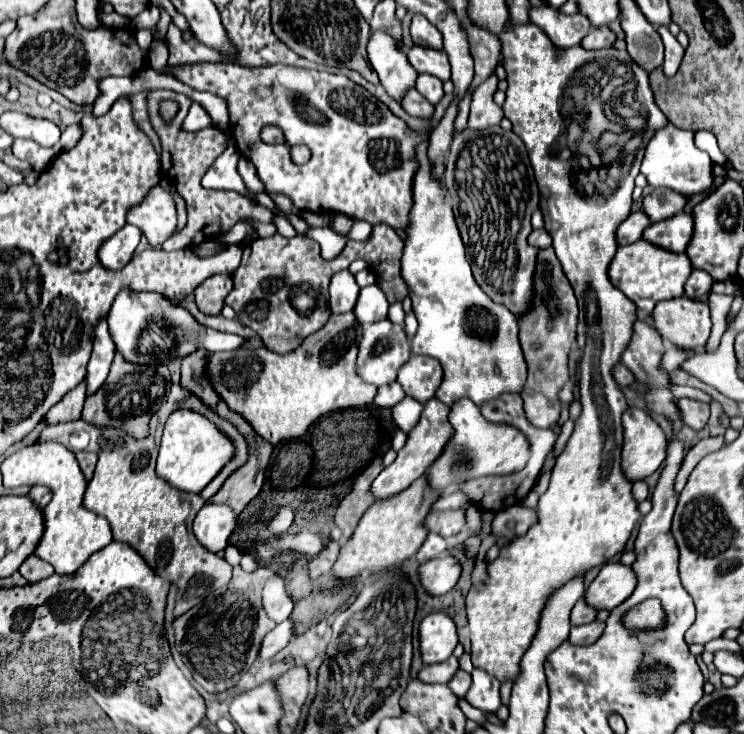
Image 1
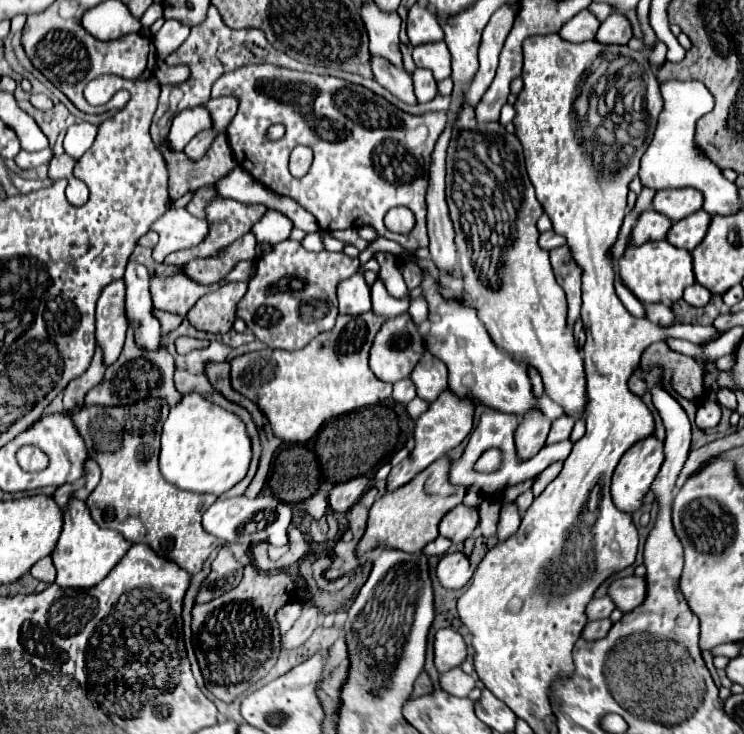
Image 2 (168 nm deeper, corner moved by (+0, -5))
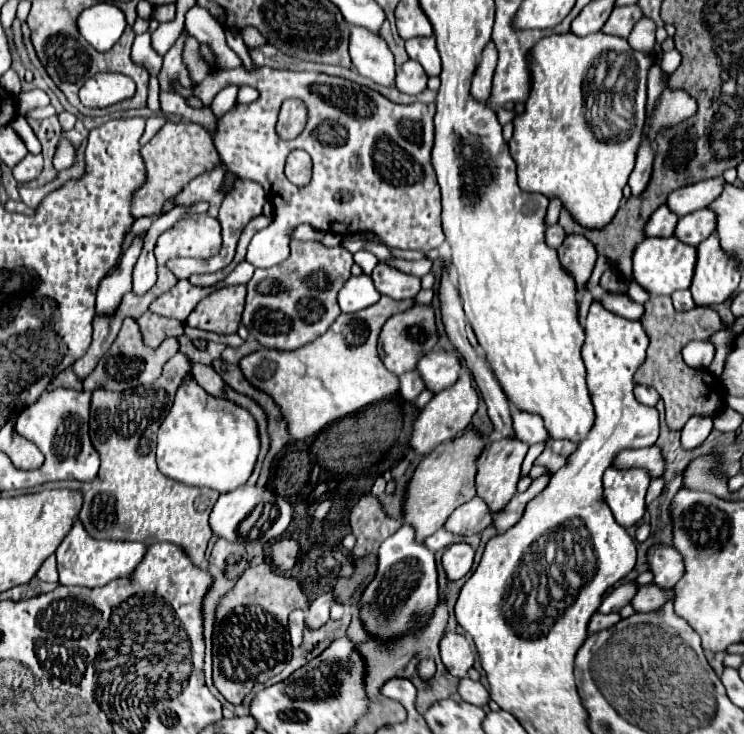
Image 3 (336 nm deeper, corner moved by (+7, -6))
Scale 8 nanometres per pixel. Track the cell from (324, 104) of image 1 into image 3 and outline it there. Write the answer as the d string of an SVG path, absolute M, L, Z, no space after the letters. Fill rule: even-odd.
M245 68L217 70L215 74L209 74L199 86L191 89L183 88L177 81L173 82L175 90L183 97L197 96L205 104L213 102L215 94L229 84L249 84L261 94L259 100L251 104L237 104L231 112L221 116L215 134L215 148L221 160L229 166L229 172L237 178L249 178L259 182L265 190L267 202L273 206L273 222L253 236L247 249L247 260L255 268L271 268L281 264L287 258L287 246L293 240L293 228L297 228L299 224L309 224L315 230L335 234L373 232L385 246L399 250L429 252L445 242L441 230L441 194L435 170L431 166L431 150L435 140L435 104L415 102L403 106L387 100L385 96L367 86L359 86L345 78L319 72L289 72L275 68L259 68L255 72L247 72ZM285 98L301 98L309 106L309 124L295 140L281 140L275 132L277 114ZM297 148L307 150L307 154L313 158L313 180L307 188L293 186L283 172L289 150Z

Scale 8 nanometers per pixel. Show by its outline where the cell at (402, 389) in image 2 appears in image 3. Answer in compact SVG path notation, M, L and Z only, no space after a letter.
M411 370L409 374L401 374L399 394L405 400L415 400L417 394L421 394L423 390L425 390L425 382L421 382L421 374L417 374L417 370Z

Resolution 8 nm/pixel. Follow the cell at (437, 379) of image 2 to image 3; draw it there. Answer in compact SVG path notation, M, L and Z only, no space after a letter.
M433 350L419 360L417 370L421 372L427 388L433 392L439 392L457 382L461 360L459 356L449 354L445 350Z

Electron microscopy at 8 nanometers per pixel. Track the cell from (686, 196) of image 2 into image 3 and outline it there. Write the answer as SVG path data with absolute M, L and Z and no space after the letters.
M711 178L711 180L697 182L693 186L679 188L673 194L669 194L667 206L679 216L685 216L689 212L707 208L711 202L715 202L717 196L721 196L725 184L727 182L723 178Z

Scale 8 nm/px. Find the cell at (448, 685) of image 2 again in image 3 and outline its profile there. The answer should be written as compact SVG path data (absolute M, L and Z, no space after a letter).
M471 678L459 680L459 694L465 702L475 704L475 706L487 706L491 702L489 690L481 682L473 682Z

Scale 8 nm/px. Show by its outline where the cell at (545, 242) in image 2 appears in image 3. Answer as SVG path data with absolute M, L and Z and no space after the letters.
M553 224L547 228L547 244L553 248L559 248L561 242L565 240L565 230L559 224Z

